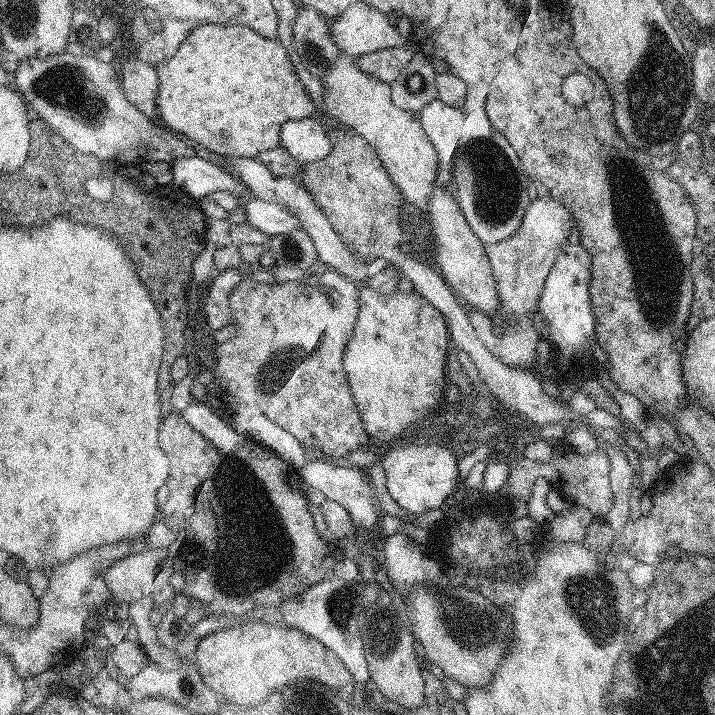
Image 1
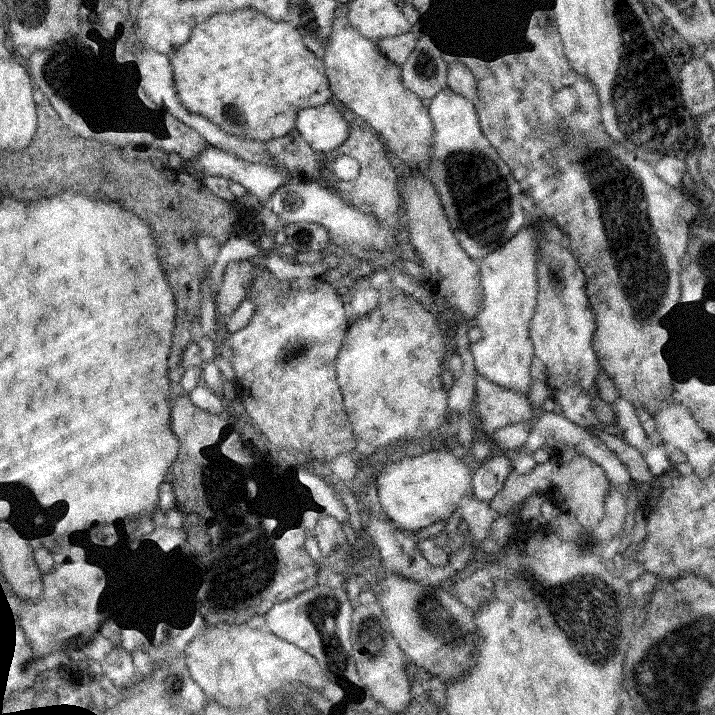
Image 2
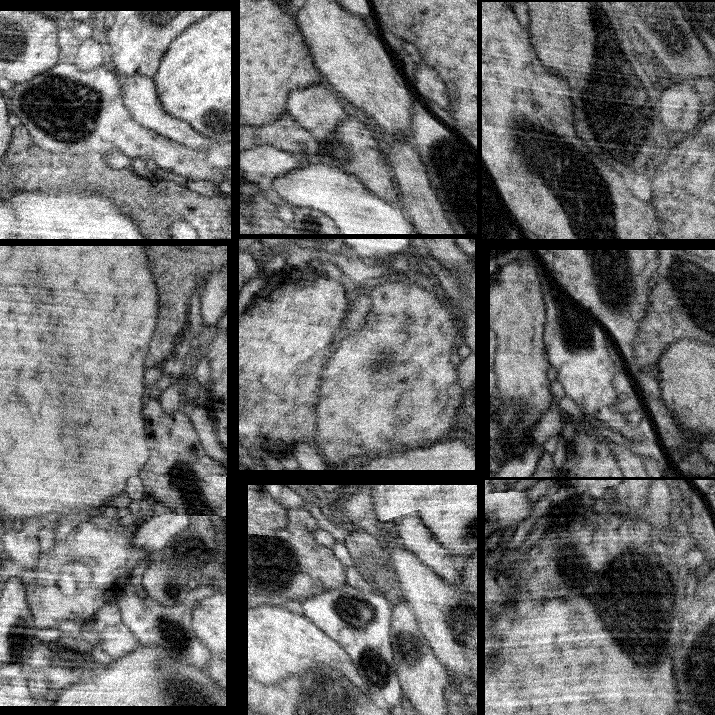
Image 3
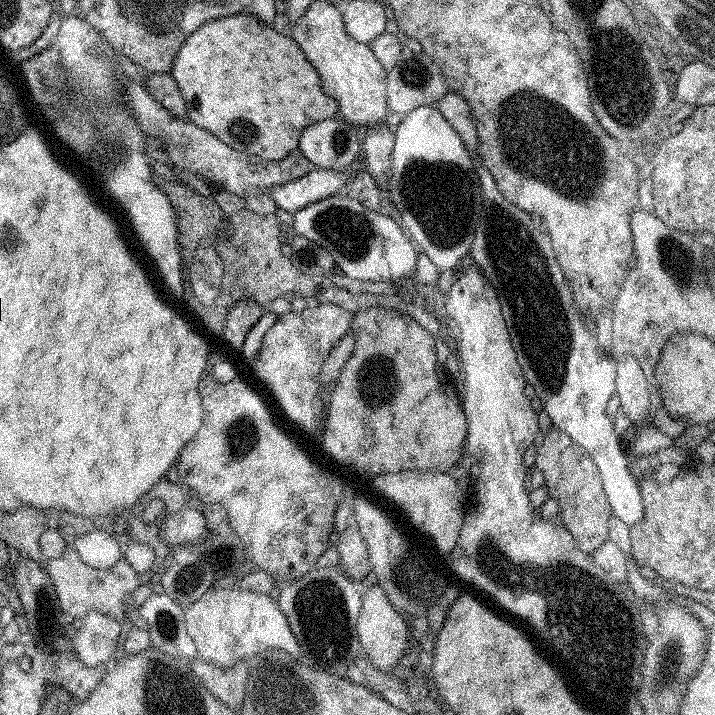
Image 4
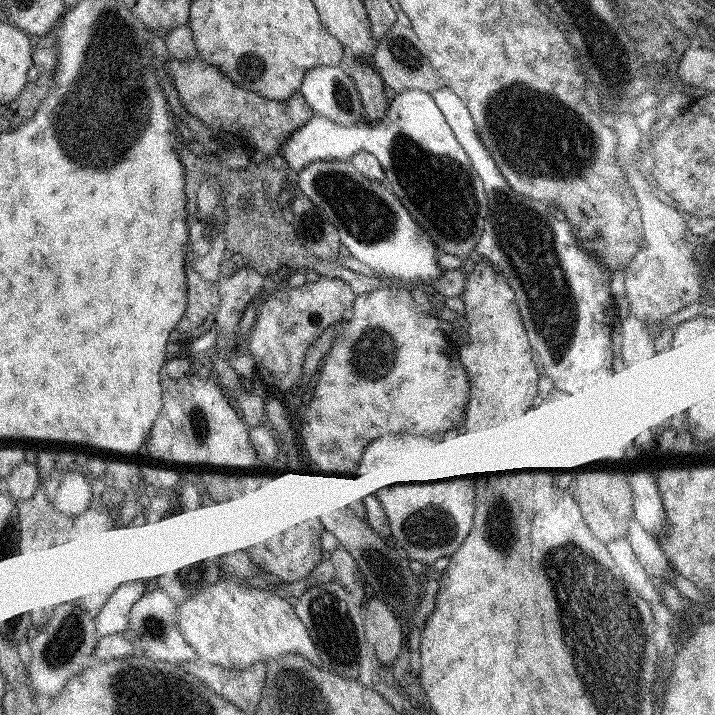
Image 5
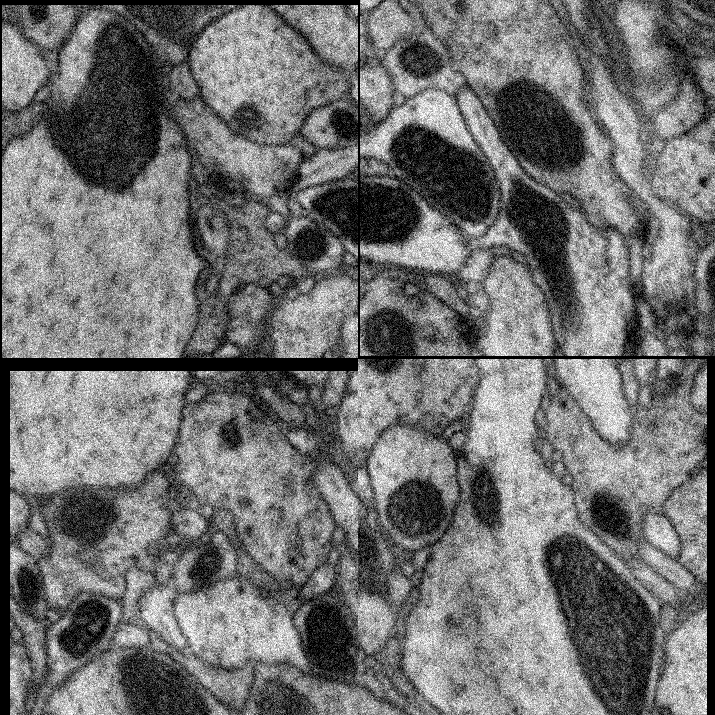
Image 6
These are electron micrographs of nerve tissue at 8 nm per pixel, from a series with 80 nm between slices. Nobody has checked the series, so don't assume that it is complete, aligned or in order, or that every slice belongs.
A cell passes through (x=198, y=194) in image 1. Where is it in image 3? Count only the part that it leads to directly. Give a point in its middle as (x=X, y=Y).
(x=259, y=165)

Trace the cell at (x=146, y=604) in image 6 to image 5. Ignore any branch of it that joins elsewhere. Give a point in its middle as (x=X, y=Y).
(x=154, y=617)

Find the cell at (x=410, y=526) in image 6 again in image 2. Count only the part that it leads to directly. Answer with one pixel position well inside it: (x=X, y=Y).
(x=415, y=493)

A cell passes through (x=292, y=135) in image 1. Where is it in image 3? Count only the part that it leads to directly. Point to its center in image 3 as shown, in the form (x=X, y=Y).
(x=317, y=110)

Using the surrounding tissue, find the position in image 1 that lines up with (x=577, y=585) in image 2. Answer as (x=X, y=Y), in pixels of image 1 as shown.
(x=586, y=571)

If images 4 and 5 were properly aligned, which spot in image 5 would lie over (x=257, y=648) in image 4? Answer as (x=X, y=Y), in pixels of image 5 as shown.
(x=281, y=659)

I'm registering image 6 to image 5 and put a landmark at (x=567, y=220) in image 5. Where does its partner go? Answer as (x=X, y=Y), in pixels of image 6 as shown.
(x=583, y=220)

